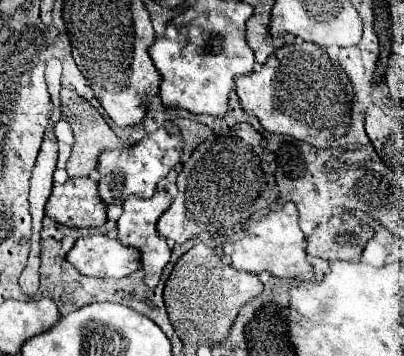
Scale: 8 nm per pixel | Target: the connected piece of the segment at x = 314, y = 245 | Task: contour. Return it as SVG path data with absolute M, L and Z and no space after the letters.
M349 211L333 215L309 235L307 261L311 263L315 273L314 280L311 281L323 281L323 277L331 271L331 263L335 259L359 261L359 255L363 253L363 241L353 239L353 217L355 215Z

